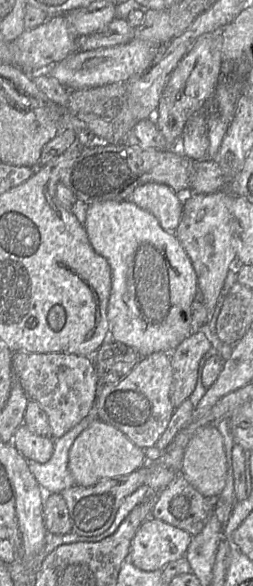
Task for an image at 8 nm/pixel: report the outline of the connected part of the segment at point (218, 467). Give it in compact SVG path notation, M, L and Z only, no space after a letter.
M217 426L199 428L189 440L180 471L187 482L209 499L217 499L228 474L224 441Z

